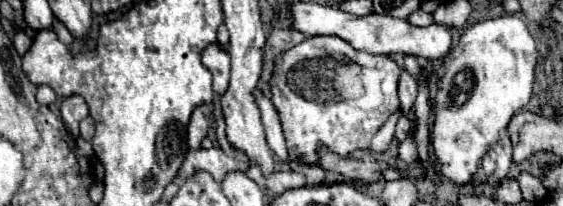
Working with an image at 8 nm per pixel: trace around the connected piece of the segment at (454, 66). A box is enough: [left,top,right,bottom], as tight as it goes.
[432,17,538,183]

